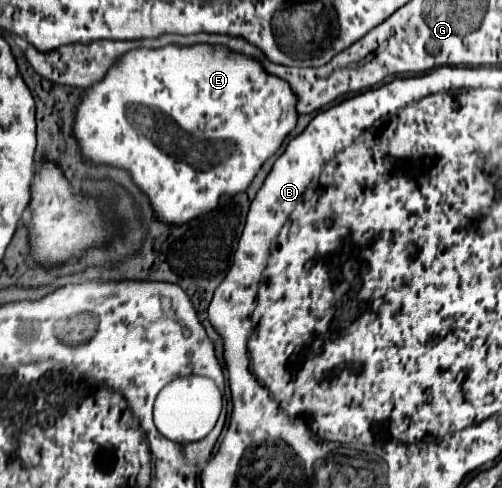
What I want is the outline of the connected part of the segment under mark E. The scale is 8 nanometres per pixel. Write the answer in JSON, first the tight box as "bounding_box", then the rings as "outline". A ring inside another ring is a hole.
{"bounding_box":[73,45,297,225],"outline":[[[167,45],[123,55],[101,83],[85,91],[73,129],[83,157],[127,169],[149,195],[161,221],[181,225],[215,209],[221,195],[235,195],[249,187],[263,163],[263,153],[269,159],[295,127],[297,113],[293,107],[295,95],[289,85],[261,71],[261,65],[249,57],[209,45]],[[253,155],[261,159],[253,163]]]}

